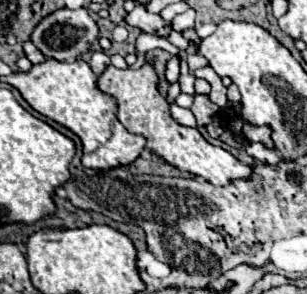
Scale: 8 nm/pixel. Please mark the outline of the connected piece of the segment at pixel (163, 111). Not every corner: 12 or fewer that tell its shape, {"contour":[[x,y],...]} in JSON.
{"contour":[[150,64],[98,76],[146,150],[214,186],[250,166],[180,126]]}

